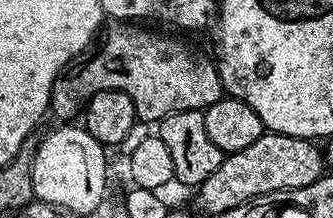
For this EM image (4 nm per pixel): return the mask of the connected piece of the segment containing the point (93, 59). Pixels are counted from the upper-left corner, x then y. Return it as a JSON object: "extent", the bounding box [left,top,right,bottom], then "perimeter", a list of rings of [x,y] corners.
{"extent":[50,20,225,122],"perimeter":[[[111,20],[102,25],[93,47],[78,53],[60,72],[53,82],[51,91],[50,115],[56,116],[56,121],[71,122],[75,115],[82,113],[87,103],[101,90],[121,90],[129,94],[135,103],[135,115],[140,121],[158,122],[173,111],[197,112],[213,106],[213,102],[223,99],[225,93],[219,77],[218,67],[214,63],[207,64],[203,56],[198,56],[187,44],[174,40],[171,36],[162,36],[159,32],[150,32],[150,27],[140,26],[126,20]]]}

